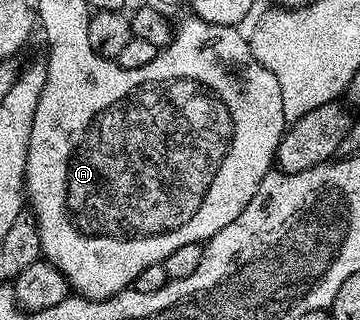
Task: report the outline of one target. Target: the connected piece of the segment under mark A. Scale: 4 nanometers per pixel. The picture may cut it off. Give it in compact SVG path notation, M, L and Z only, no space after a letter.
M187 16L187 19L180 26L177 26L177 29L172 33L171 42L160 49L156 53L155 58L149 60L149 64L145 64L145 68L127 70L123 73L123 78L95 78L95 62L71 62L71 46L67 46L67 30L63 30L63 26L59 26L59 30L55 30L55 34L59 34L59 38L55 38L55 47L52 50L47 50L45 54L47 60L45 59L43 87L41 88L41 96L37 100L37 112L33 116L33 128L29 132L29 148L27 149L25 172L23 173L23 188L26 205L28 207L31 205L29 210L34 217L35 227L39 233L39 248L42 257L65 275L68 287L78 297L86 298L92 303L98 304L104 298L114 298L122 295L124 290L134 287L137 276L141 276L141 272L145 272L145 268L162 264L169 256L169 252L174 252L175 249L182 248L185 244L193 244L194 242L206 243L207 239L212 238L217 232L221 232L221 228L225 228L225 224L233 224L233 220L237 220L237 216L241 216L245 204L249 204L249 200L253 200L261 180L272 173L275 149L279 146L279 141L282 140L285 129L283 109L281 108L281 90L277 88L277 80L269 72L269 68L265 68L252 56L250 41L244 35L242 38L238 34L239 32L234 26L218 26L217 24L203 22L200 18L194 16Z

